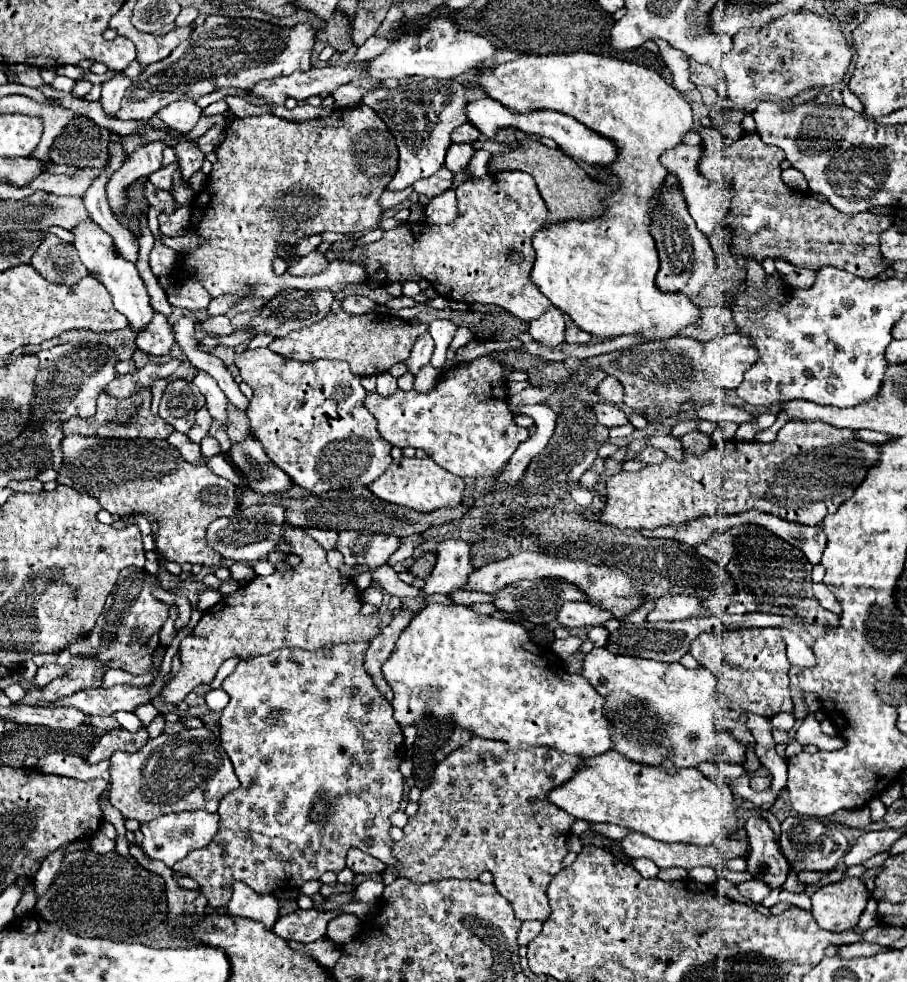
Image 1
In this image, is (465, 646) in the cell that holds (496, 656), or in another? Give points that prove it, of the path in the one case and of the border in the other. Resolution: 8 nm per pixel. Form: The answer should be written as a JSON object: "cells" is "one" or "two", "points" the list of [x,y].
{"cells":"one","points":[[480,653]]}

